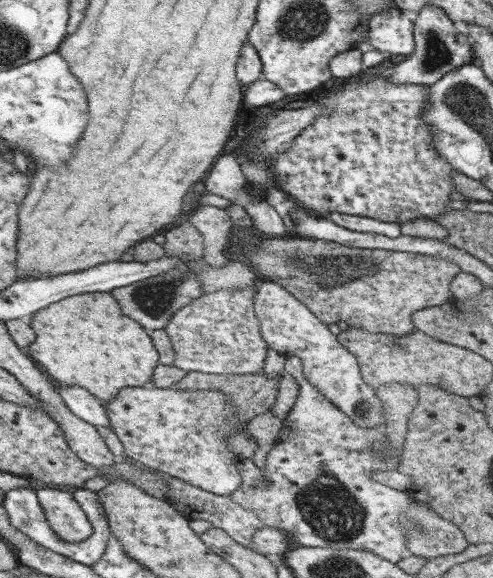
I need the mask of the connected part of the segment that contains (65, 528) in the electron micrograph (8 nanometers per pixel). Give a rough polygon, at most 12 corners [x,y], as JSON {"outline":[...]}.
{"outline":[[68,490],[35,491],[44,518],[64,542],[80,542],[92,527]]}

